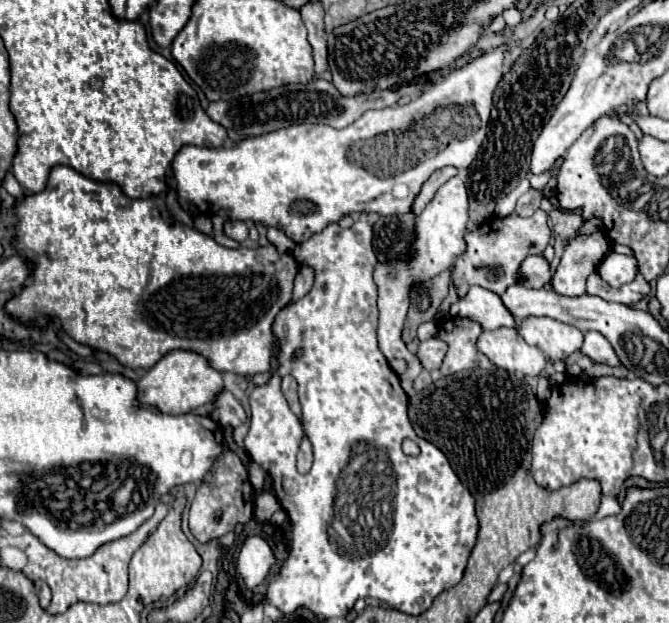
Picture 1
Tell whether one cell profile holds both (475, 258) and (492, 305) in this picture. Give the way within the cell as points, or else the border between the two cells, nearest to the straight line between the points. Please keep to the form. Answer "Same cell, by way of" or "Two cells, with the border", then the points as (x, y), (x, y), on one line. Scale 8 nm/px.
Two cells, with the border (459, 298), (464, 297), (472, 286), (483, 287), (483, 289), (488, 289), (501, 296)

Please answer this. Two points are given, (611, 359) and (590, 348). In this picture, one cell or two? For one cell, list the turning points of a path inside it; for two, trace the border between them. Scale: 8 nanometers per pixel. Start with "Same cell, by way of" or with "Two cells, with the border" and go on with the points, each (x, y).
Same cell, by way of (601, 355)

